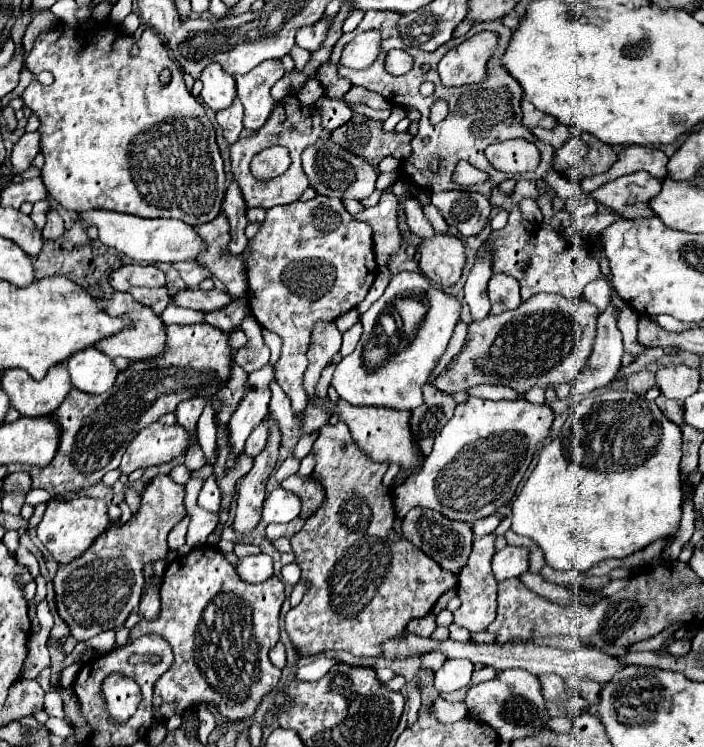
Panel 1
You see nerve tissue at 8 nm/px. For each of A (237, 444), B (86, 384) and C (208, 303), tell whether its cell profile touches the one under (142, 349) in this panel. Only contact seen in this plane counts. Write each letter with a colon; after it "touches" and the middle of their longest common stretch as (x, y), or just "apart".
A: apart
B: touches (103, 352)
C: apart

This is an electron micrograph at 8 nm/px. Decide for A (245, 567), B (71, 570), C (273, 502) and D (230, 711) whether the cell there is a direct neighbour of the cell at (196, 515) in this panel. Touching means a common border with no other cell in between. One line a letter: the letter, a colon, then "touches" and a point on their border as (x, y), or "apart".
A: apart
B: touches (183, 500)
C: apart
D: touches (199, 545)

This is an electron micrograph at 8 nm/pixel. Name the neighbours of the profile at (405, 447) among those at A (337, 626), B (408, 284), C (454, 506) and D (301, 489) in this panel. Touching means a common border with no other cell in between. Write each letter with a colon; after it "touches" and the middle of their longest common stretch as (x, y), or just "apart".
A: touches (359, 446)
B: touches (373, 406)
C: touches (418, 469)
D: apart

